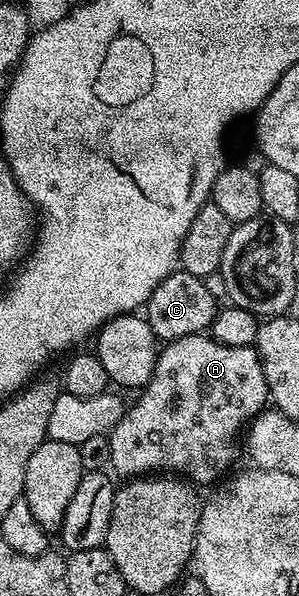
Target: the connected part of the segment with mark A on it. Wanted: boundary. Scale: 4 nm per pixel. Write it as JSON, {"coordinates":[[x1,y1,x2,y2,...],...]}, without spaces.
{"coordinates":[[201,333,198,335,187,335,181,339,173,339,165,342,159,348,156,356,156,368,152,374,152,380,146,384,139,392,140,395,136,399,136,404,129,406,125,410,124,415,112,428,107,436,108,451,112,454,112,467,118,474,123,477,148,477,153,473,171,473,176,477,183,477,185,480,191,481,193,484,200,483,215,484,228,470,228,458,231,457,232,451,228,448,228,443,232,443,247,428,248,424,269,406,270,396,268,393,268,382,266,381,266,373,262,369,262,361,260,354,256,352,255,346,235,347,234,345,226,345,212,338,211,334]]}

